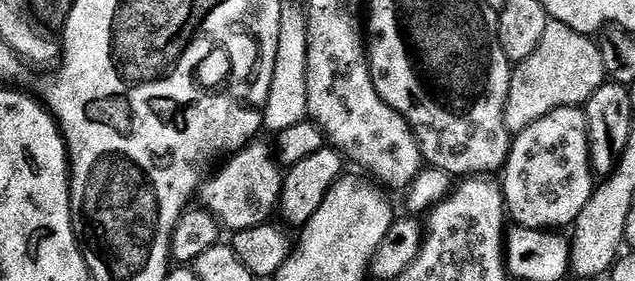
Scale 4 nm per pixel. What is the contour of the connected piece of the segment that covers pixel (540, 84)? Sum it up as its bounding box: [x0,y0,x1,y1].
[503,20,607,135]

